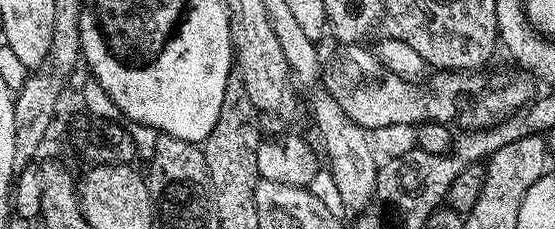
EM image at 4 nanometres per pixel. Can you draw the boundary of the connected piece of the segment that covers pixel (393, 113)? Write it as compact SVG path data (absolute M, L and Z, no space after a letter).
M343 44L340 51L346 56L338 56L328 64L328 87L332 98L340 102L340 110L352 118L360 127L367 130L374 128L394 128L397 124L419 126L426 121L449 125L450 119L460 112L458 103L465 96L477 98L486 91L488 81L482 77L481 71L448 72L438 70L433 73L434 81L426 88L417 83L398 77L390 69L386 69L369 47L357 44Z

